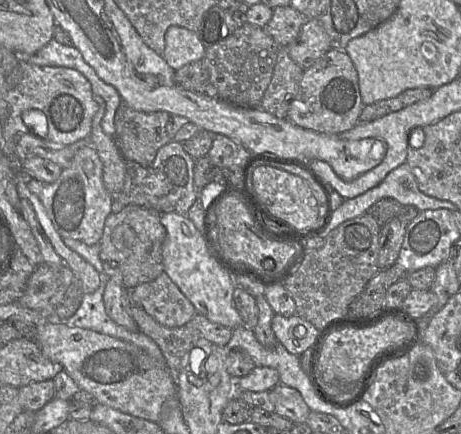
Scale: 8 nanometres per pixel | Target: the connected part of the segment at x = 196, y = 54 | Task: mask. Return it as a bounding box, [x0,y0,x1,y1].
[162,26,206,70]

